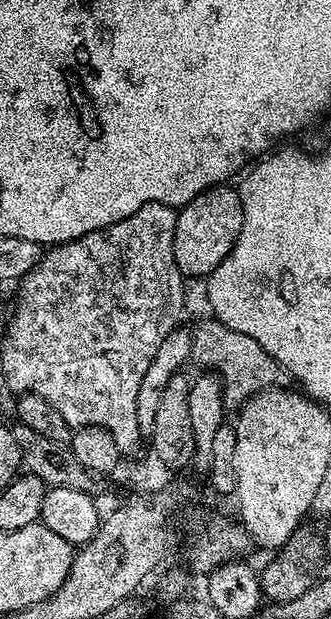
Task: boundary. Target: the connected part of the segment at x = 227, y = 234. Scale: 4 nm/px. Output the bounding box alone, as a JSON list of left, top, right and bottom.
[173,183,243,278]

